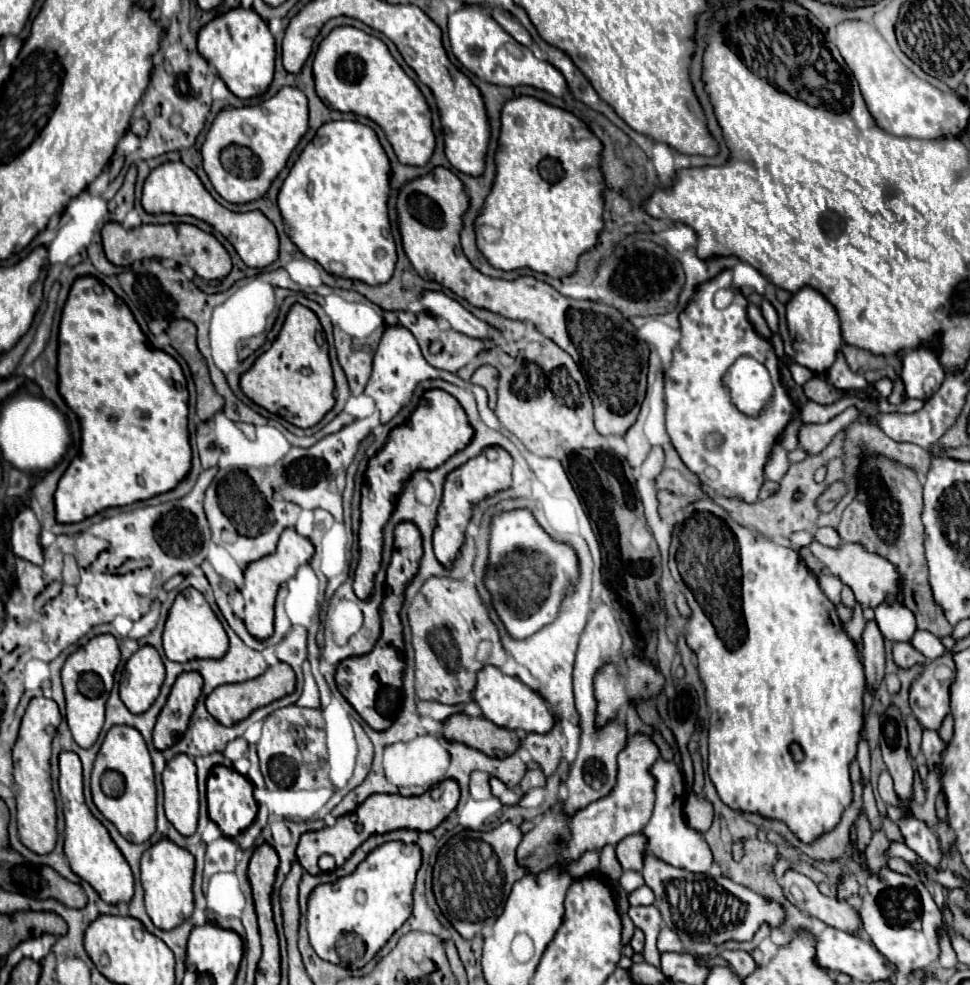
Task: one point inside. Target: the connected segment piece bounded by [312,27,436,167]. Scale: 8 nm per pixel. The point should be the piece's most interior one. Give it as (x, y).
(354, 71)

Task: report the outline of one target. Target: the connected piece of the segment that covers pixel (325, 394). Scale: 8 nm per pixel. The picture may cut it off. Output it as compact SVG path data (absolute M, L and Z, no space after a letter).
M296 303L272 347L240 377L240 387L256 405L280 415L296 427L308 429L316 425L334 407L334 377L328 361L328 343L318 317Z

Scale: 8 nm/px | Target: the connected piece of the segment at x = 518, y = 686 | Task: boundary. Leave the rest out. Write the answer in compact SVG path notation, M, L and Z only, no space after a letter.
M486 665L478 673L474 701L482 707L484 717L500 727L506 727L512 731L520 729L526 733L540 733L540 735L546 735L554 729L554 715L550 713L548 703L536 691L532 691L528 685L524 685L520 679L504 675L498 667Z

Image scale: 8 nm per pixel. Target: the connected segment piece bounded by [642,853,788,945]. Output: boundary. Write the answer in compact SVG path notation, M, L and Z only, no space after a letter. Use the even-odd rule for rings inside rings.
M646 853L646 857L644 857L642 875L644 875L646 885L656 895L654 905L660 909L662 919L668 923L668 927L672 931L676 931L680 935L682 941L712 943L712 945L722 945L732 939L750 941L762 923L768 923L770 927L782 927L782 923L788 917L786 909L778 901L774 901L770 897L762 897L762 895L750 891L748 887L734 883L728 877L714 879L710 875L698 875L698 873L690 873L686 869L676 869L672 865L668 865L668 871L666 871L666 863L662 863L662 859L654 857L652 853ZM670 887L676 887L678 891L682 891L678 907L674 907L668 901Z

